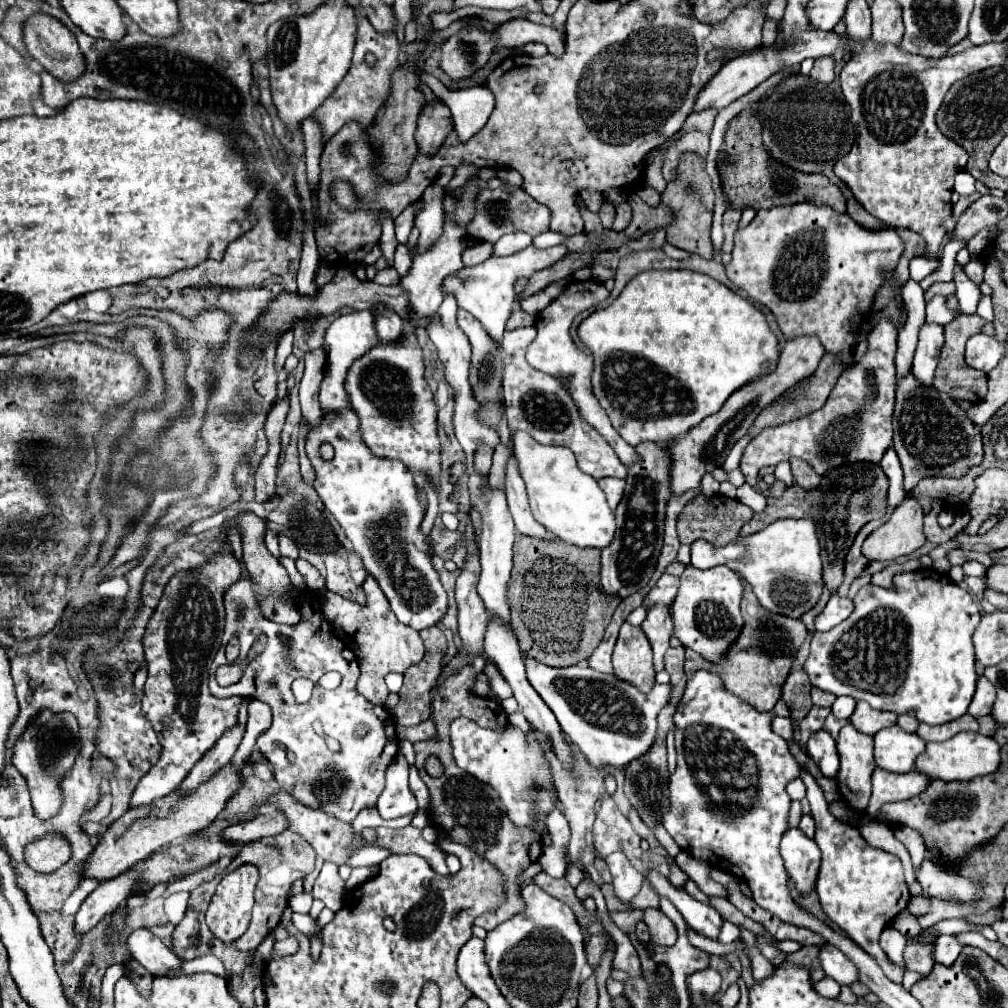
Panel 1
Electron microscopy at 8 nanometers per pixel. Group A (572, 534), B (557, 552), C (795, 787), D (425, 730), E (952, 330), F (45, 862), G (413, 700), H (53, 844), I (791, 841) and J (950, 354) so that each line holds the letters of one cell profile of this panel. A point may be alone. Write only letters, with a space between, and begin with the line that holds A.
A
B
C
D
E J
F H
G
I

